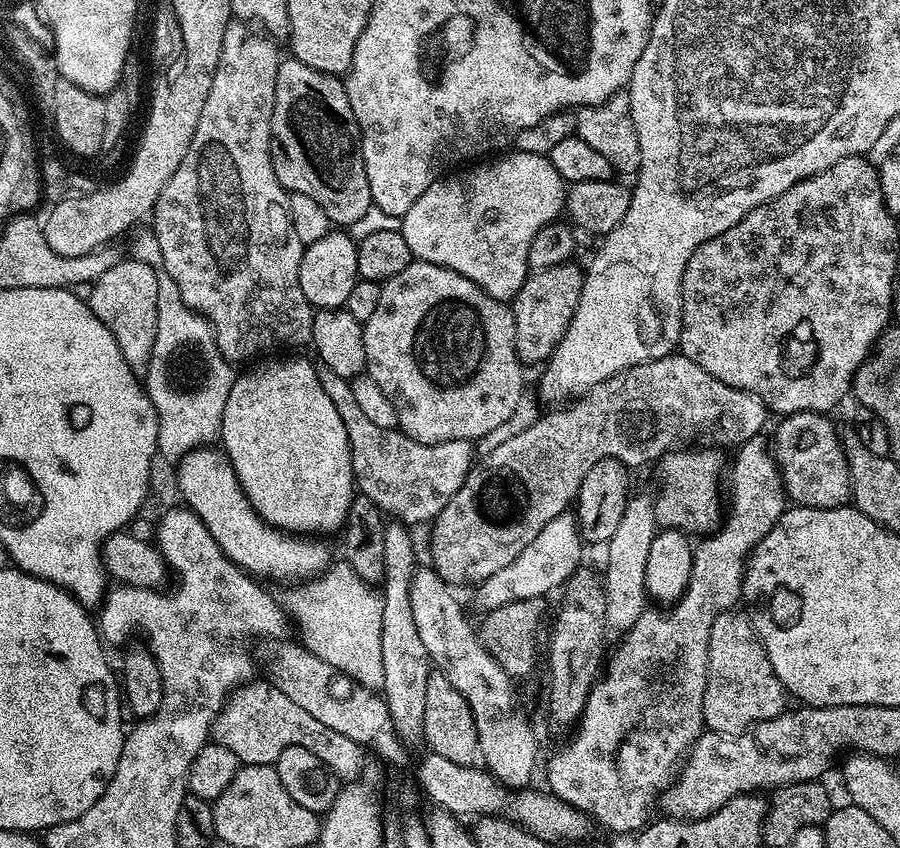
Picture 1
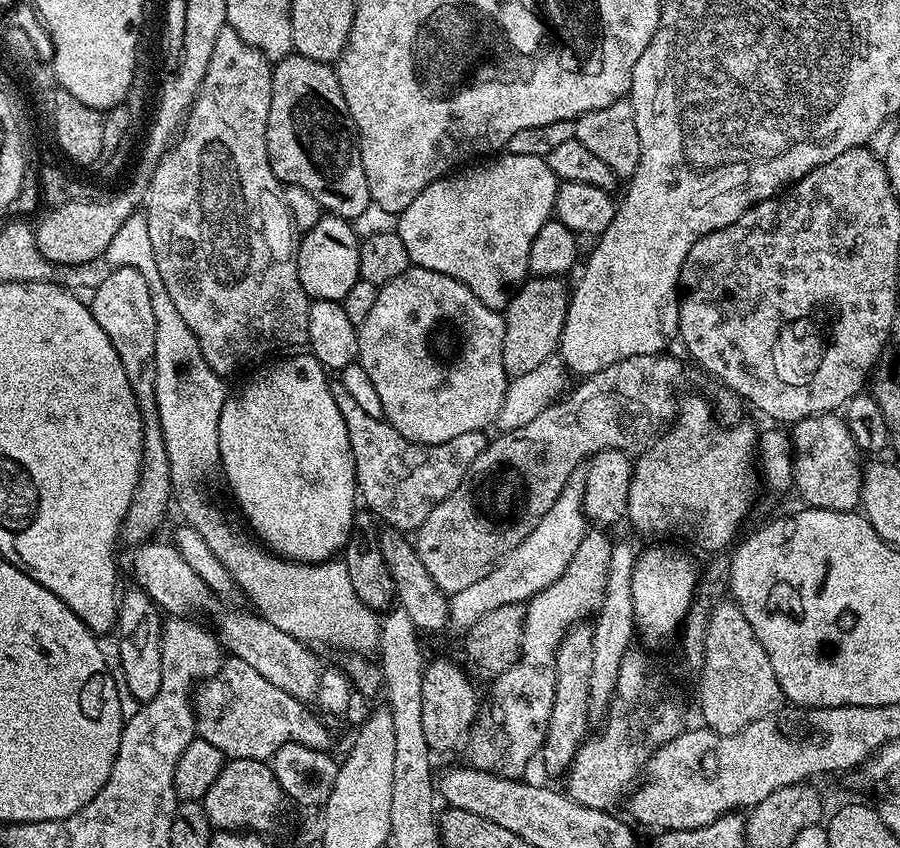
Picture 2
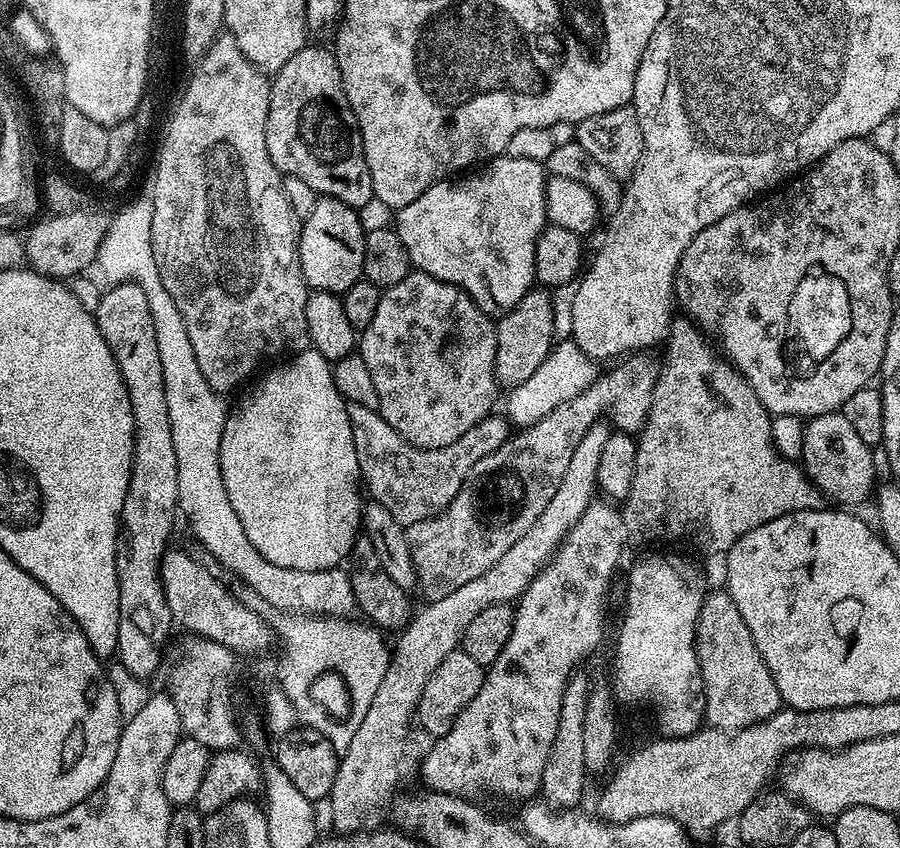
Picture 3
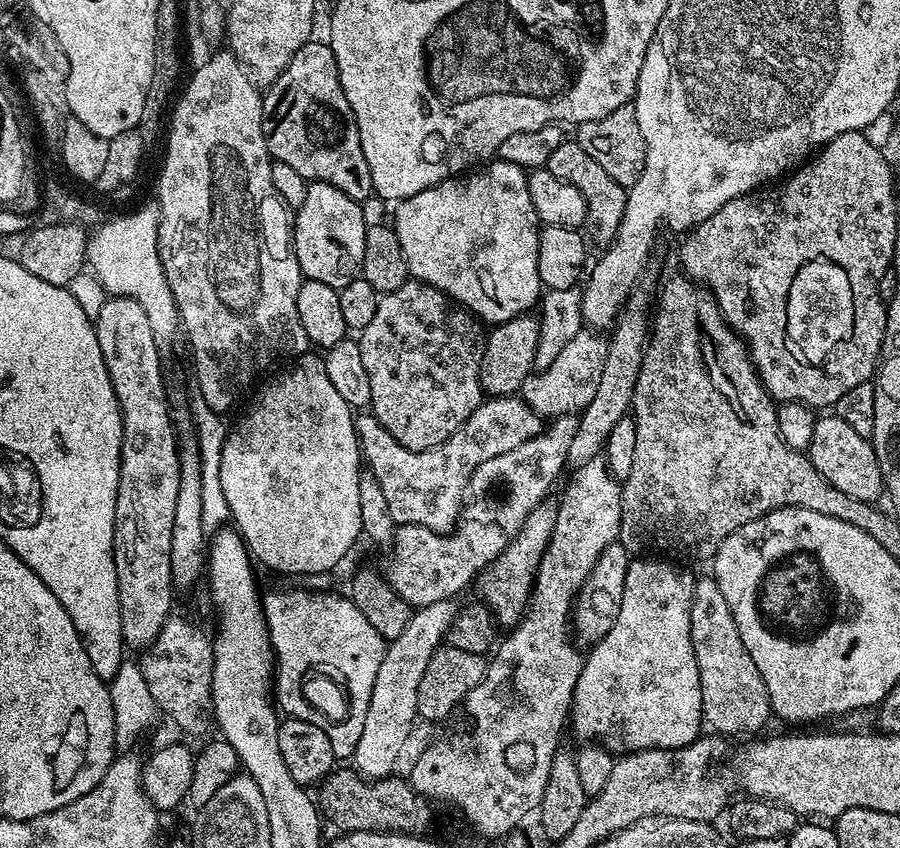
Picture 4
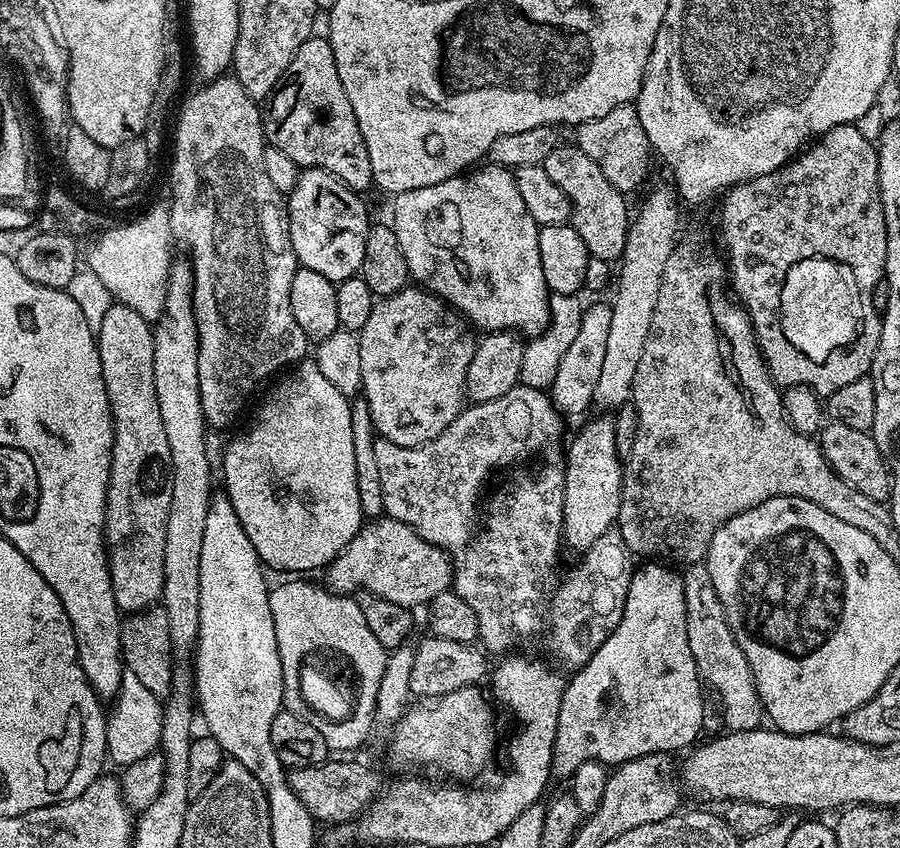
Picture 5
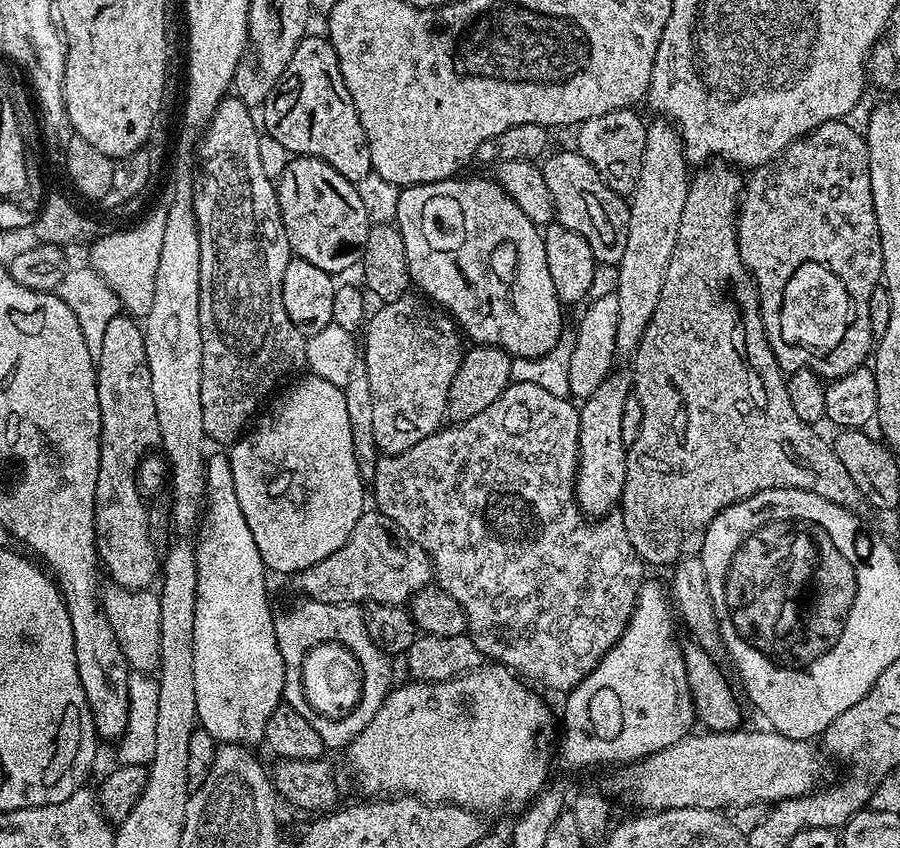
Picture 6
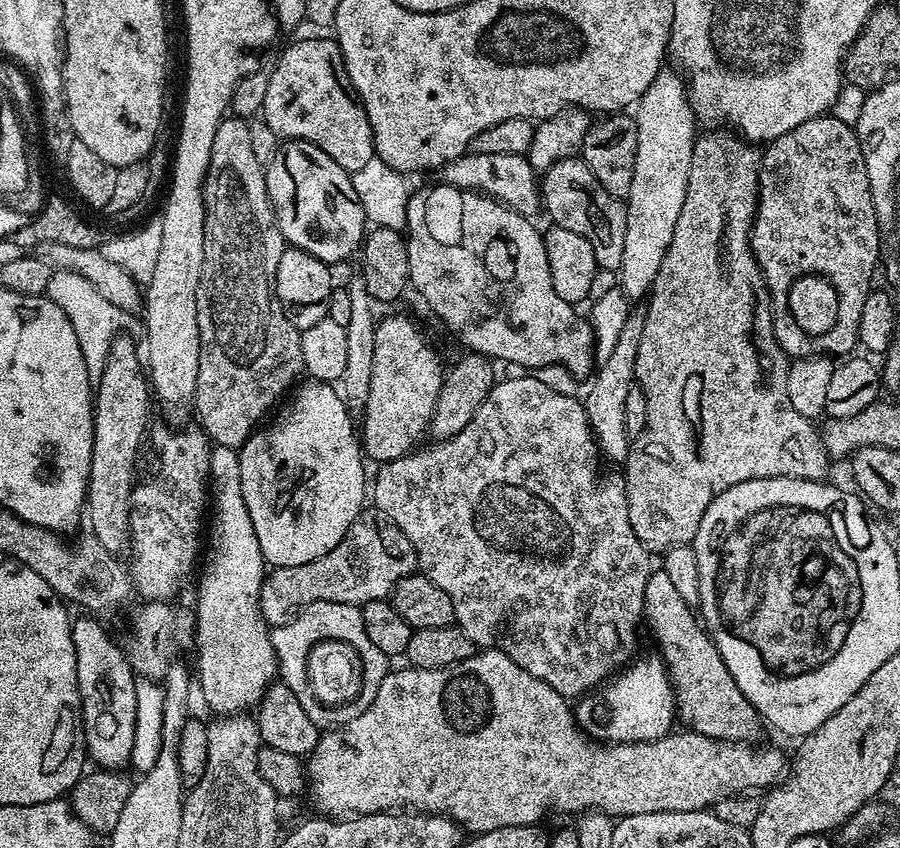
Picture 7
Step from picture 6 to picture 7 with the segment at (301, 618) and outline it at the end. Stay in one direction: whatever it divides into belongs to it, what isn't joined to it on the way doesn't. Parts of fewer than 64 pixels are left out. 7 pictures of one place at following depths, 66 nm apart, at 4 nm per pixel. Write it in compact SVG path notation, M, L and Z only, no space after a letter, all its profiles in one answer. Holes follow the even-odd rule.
M314 602L310 606L301 608L292 619L284 624L275 625L271 629L272 645L276 651L276 662L278 665L279 679L286 686L290 686L290 690L294 690L294 698L298 698L298 702L302 702L302 710L306 710L306 715L310 717L310 722L314 722L316 727L321 730L331 729L333 726L339 726L350 722L354 718L358 718L358 714L362 714L370 706L370 702L374 702L374 694L378 694L378 686L382 686L382 678L387 676L390 671L389 657L382 654L382 650L378 650L378 646L374 646L374 642L370 642L370 638L366 635L366 626L362 626L362 614L359 607L355 604L343 604L342 602ZM340 636L346 640L351 640L353 644L364 652L364 660L367 665L367 680L365 681L365 692L359 703L355 703L353 707L340 708L340 711L324 711L312 700L311 692L307 692L307 680L304 680L304 652L308 652L308 644L312 644L312 640L321 639L321 637Z

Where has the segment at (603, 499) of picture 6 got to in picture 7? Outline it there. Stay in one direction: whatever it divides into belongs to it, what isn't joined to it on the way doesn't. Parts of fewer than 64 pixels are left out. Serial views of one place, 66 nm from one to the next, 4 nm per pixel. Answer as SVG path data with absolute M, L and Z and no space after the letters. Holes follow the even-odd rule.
M632 310L622 326L618 342L611 351L610 358L595 369L591 377L592 385L582 396L586 418L592 427L592 436L600 447L600 455L605 461L613 460L616 466L623 465L628 458L630 437L626 434L626 398L636 384L636 363L638 362L638 342L644 329L644 312Z

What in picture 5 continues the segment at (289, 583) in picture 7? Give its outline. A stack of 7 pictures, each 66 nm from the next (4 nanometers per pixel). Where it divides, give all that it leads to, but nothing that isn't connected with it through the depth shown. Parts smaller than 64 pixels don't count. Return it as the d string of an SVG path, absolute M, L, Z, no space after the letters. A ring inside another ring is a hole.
M376 518L361 527L356 537L333 558L323 576L325 580L323 583L328 591L336 593L337 596L352 596L359 592L369 592L403 608L416 610L419 604L427 606L434 598L438 598L438 594L449 591L453 587L454 564L449 553L426 542L426 538L419 536L410 526L391 518Z

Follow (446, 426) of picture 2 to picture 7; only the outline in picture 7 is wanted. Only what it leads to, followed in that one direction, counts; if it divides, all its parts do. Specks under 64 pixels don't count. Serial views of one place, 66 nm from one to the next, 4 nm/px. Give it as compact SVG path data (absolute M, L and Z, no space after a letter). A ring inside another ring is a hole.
M388 316L377 323L374 334L374 371L370 374L370 398L362 413L362 452L369 461L397 460L417 447L416 439L423 432L425 435L429 431L445 371L446 364L440 361L431 342L420 333L419 326L410 317Z

